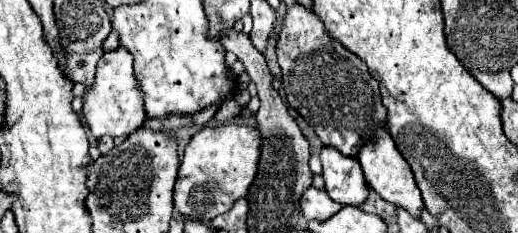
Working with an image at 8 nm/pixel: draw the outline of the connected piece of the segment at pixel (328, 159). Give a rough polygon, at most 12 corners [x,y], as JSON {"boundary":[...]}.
{"boundary":[[323,147],[325,191],[359,207],[369,189],[357,159]]}

